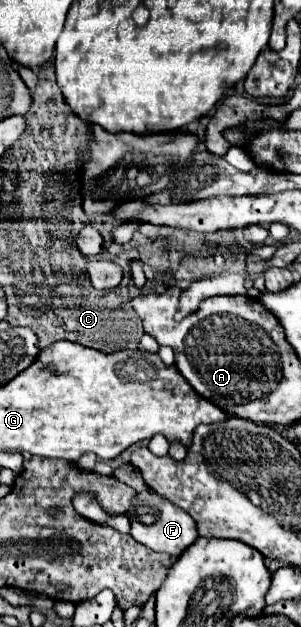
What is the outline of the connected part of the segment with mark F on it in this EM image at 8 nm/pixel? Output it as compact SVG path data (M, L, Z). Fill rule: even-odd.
M154 490L138 492L130 504L130 510L126 512L130 524L132 524L132 538L144 546L148 546L154 552L166 552L172 558L178 558L196 538L196 522L188 516L186 510L180 506L174 506L168 498L156 494Z

